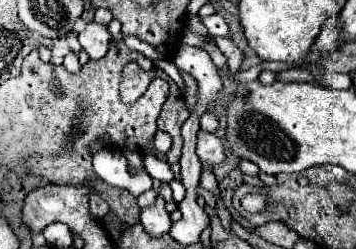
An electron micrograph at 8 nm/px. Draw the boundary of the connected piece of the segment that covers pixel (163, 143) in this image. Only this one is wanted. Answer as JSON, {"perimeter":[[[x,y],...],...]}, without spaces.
{"perimeter":[[[158,130],[158,132],[154,134],[154,148],[156,148],[158,154],[164,156],[164,154],[170,150],[170,144],[172,144],[172,138],[170,138],[166,132],[160,132],[160,130]]]}

